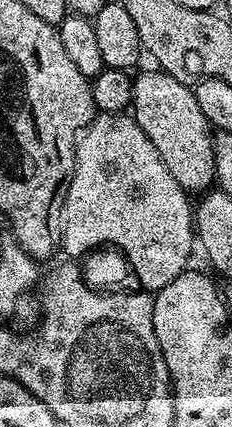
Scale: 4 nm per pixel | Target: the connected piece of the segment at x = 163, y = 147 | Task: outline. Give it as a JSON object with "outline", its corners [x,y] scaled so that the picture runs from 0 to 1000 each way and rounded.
{"outline":[[[651,157],[638,171],[578,183],[560,253],[608,307],[642,316],[642,328],[659,344],[677,344],[694,372],[711,372],[711,391],[728,391],[746,419],[763,419],[763,429],[780,429],[780,438],[802,443],[810,454],[858,457],[927,433],[927,323],[909,290],[892,286],[866,262],[866,248],[849,244],[849,222],[828,201]]]}

